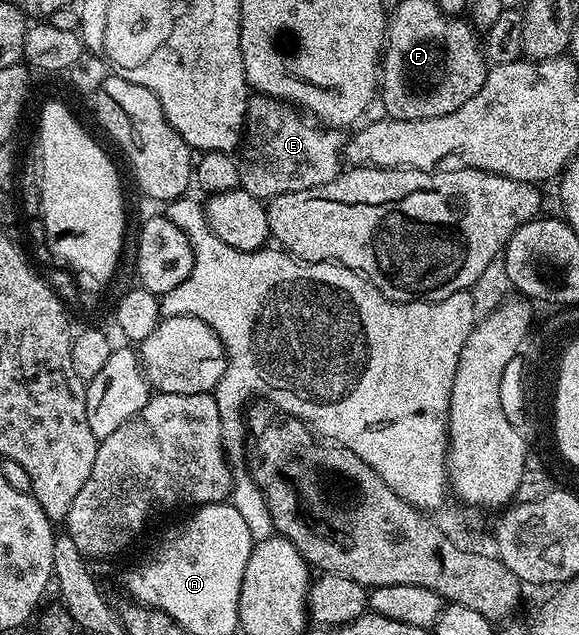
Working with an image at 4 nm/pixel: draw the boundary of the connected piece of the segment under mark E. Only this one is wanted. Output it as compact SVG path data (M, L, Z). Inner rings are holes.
M254 95L245 111L245 131L239 145L241 156L239 155L237 165L241 179L240 188L256 200L268 202L279 194L291 194L299 190L311 190L311 186L323 186L323 182L331 182L342 171L345 142L346 137L338 129L326 128L306 118L292 103L276 96Z

